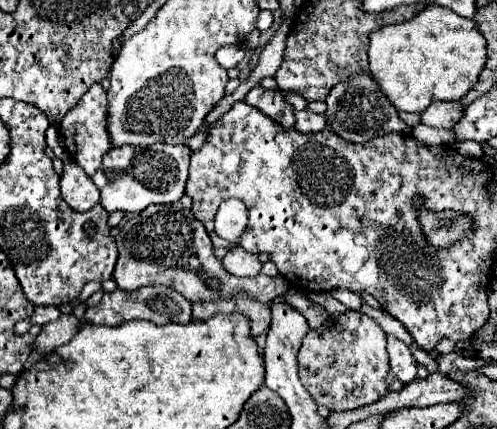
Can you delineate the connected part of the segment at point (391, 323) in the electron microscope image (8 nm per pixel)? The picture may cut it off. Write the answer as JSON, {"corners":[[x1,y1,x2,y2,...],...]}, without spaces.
{"corners":[[365,303,362,304,360,312,374,318,379,326,388,334,396,336,406,345,411,345,414,341,403,324,382,309,375,309]]}

